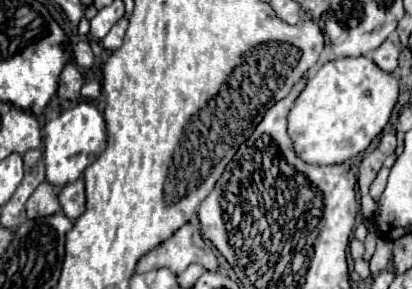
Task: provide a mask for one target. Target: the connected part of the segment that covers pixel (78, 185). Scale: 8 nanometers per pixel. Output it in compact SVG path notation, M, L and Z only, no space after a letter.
M77 179L75 183L69 183L69 185L61 187L59 203L63 207L63 213L71 221L75 221L79 215L83 215L83 211L85 211L85 187L83 187L83 179Z

